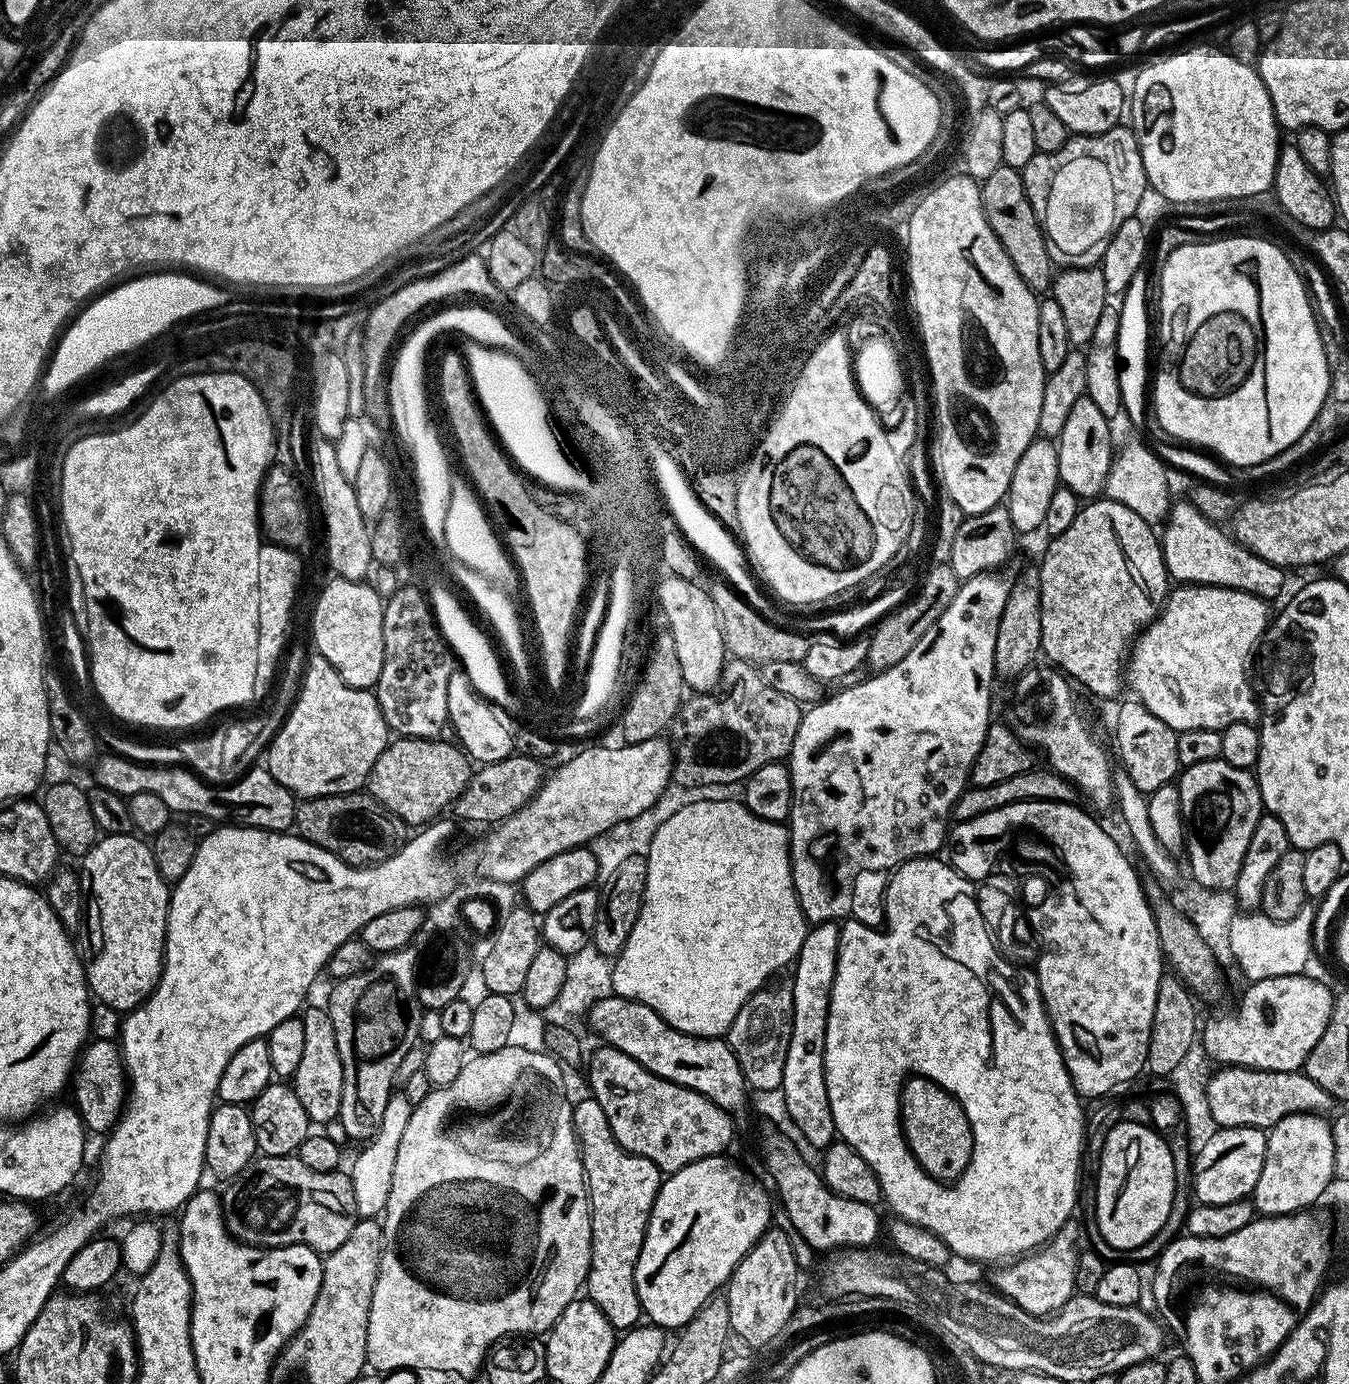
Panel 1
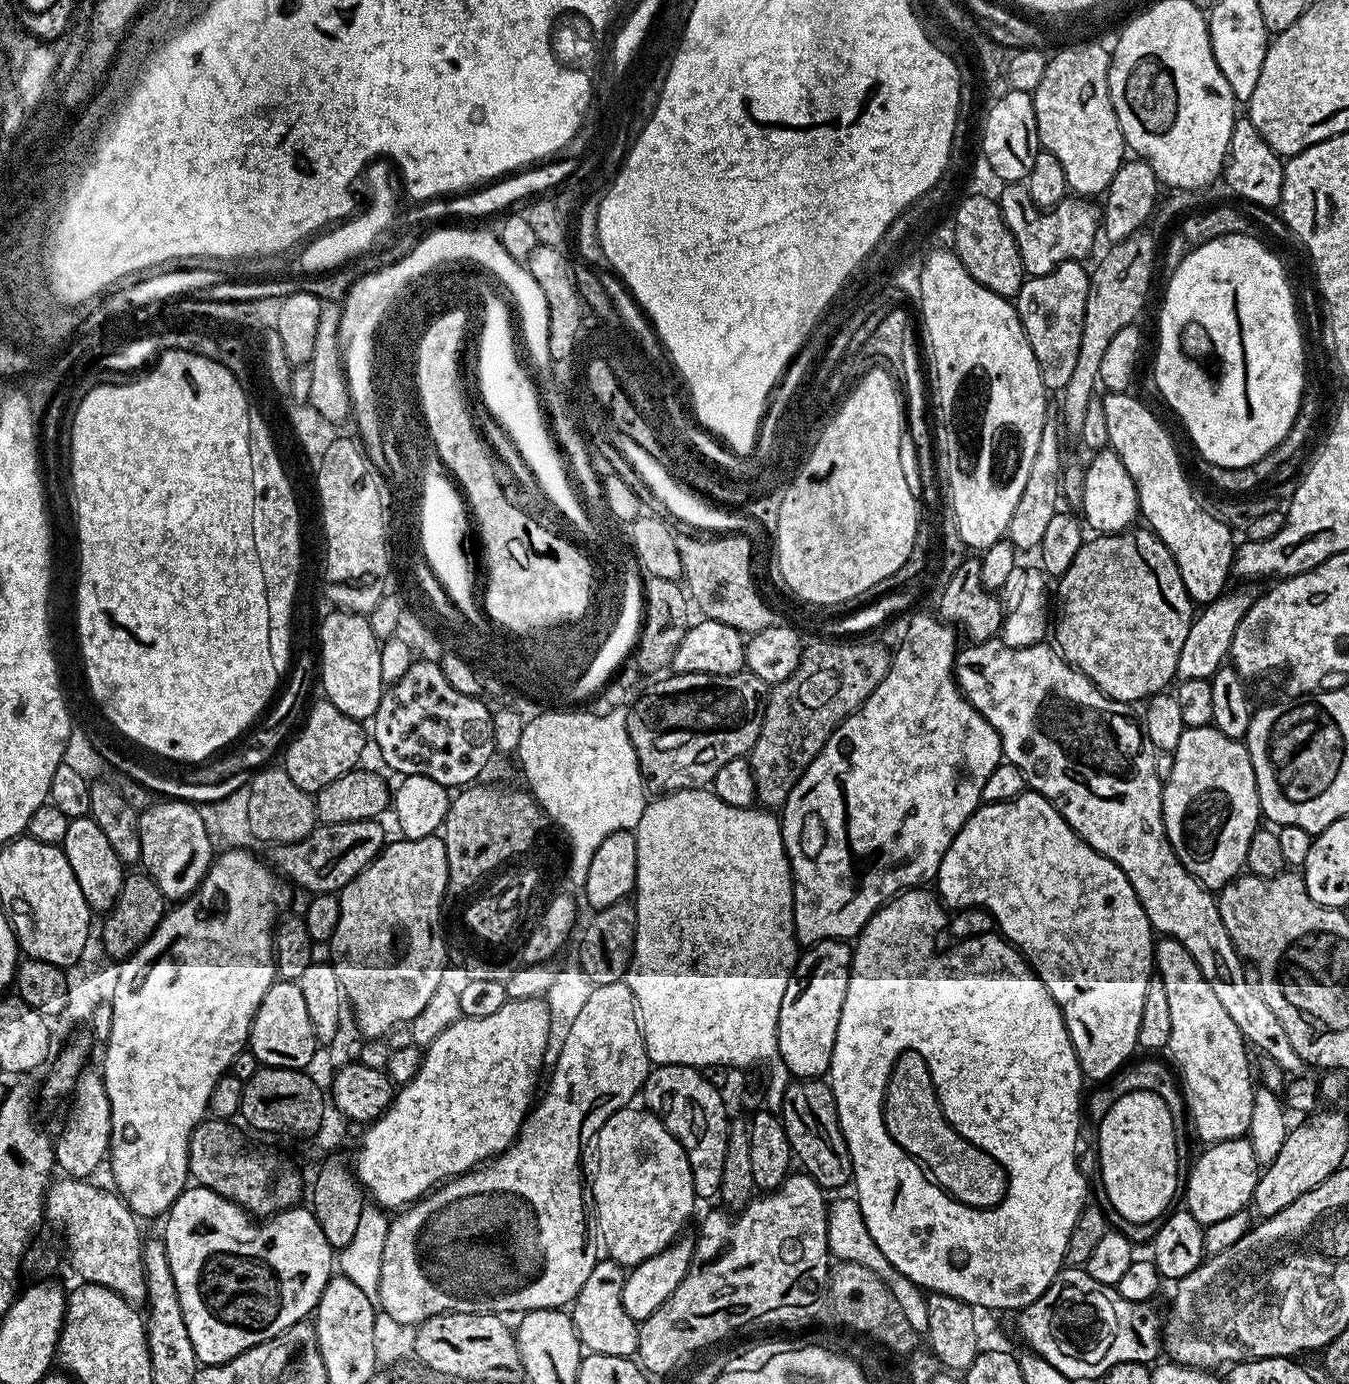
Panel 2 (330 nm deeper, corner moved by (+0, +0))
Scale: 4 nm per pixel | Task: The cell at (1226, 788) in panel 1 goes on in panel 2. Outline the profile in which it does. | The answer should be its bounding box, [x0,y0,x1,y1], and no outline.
[1162,728,1262,890]

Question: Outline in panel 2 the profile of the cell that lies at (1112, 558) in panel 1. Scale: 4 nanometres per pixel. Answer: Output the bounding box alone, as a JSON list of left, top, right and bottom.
[1054,526,1194,702]

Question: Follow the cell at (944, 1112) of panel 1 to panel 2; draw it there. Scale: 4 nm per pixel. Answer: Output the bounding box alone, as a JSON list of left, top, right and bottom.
[884,1051,1008,1208]

